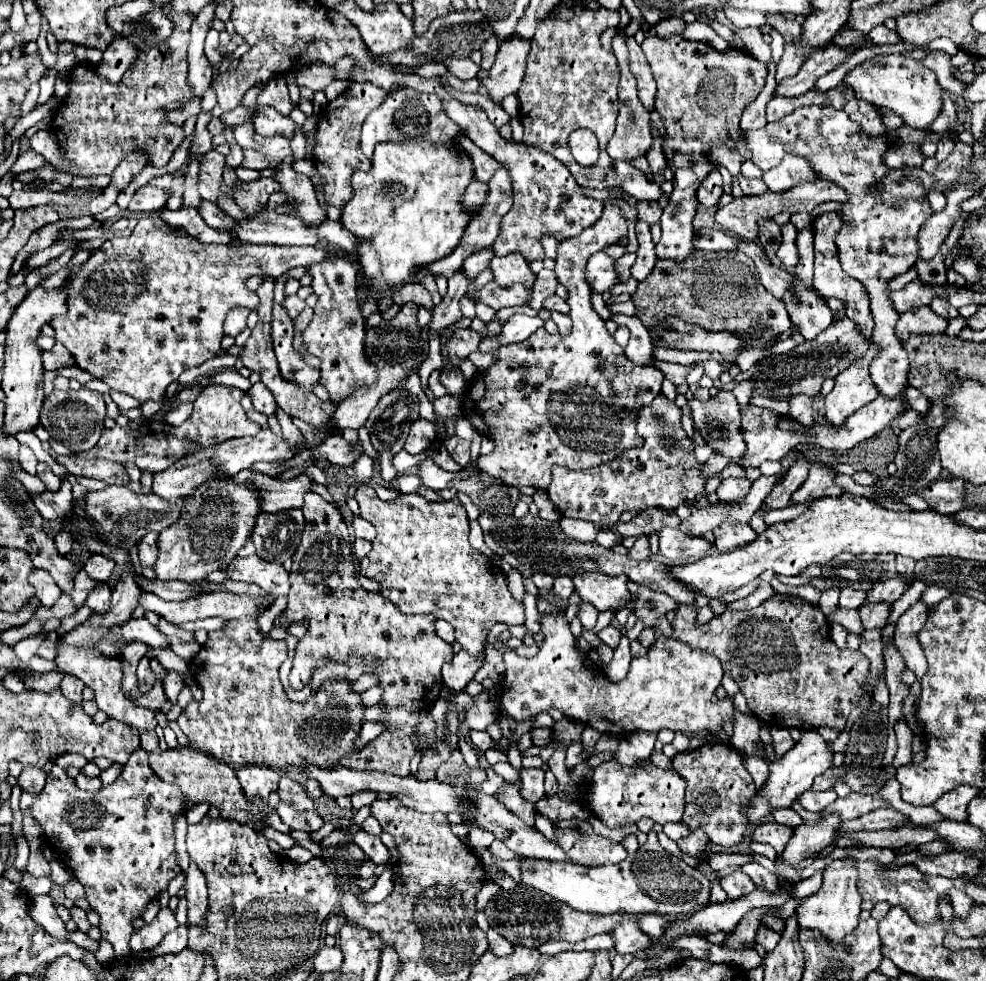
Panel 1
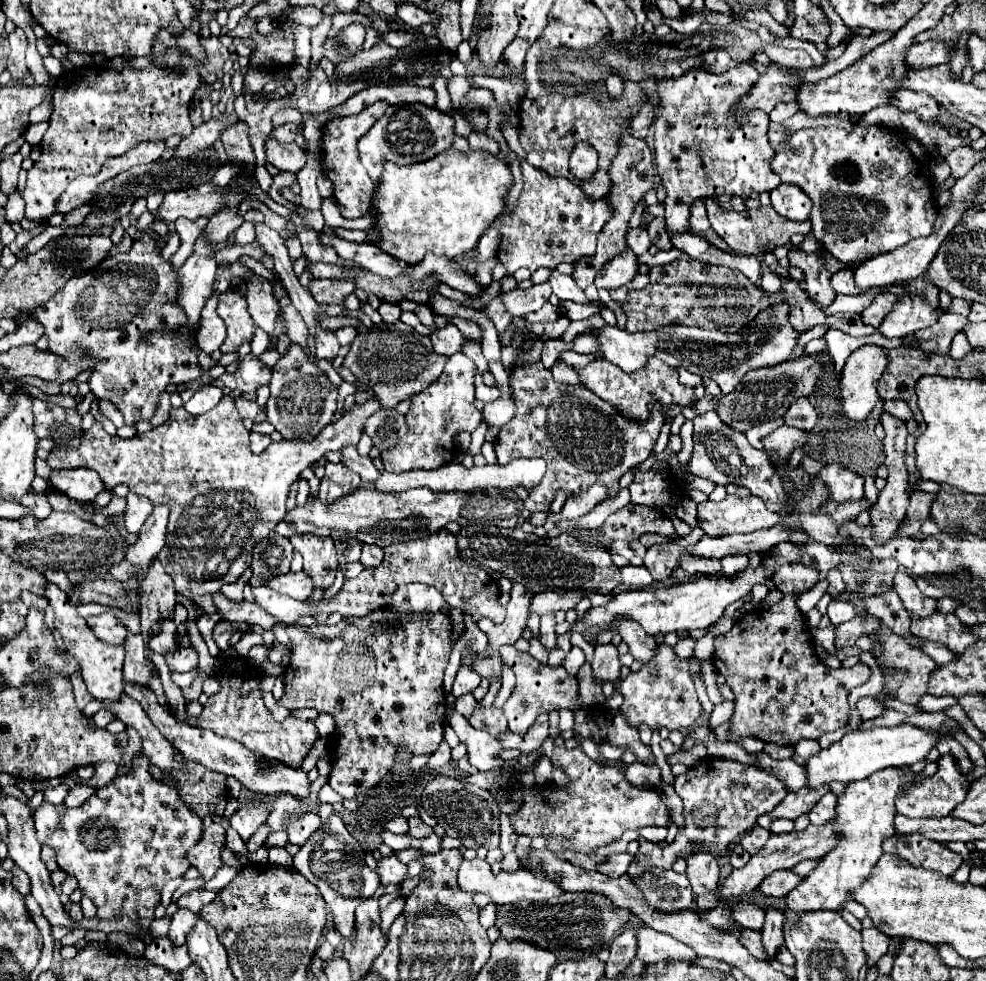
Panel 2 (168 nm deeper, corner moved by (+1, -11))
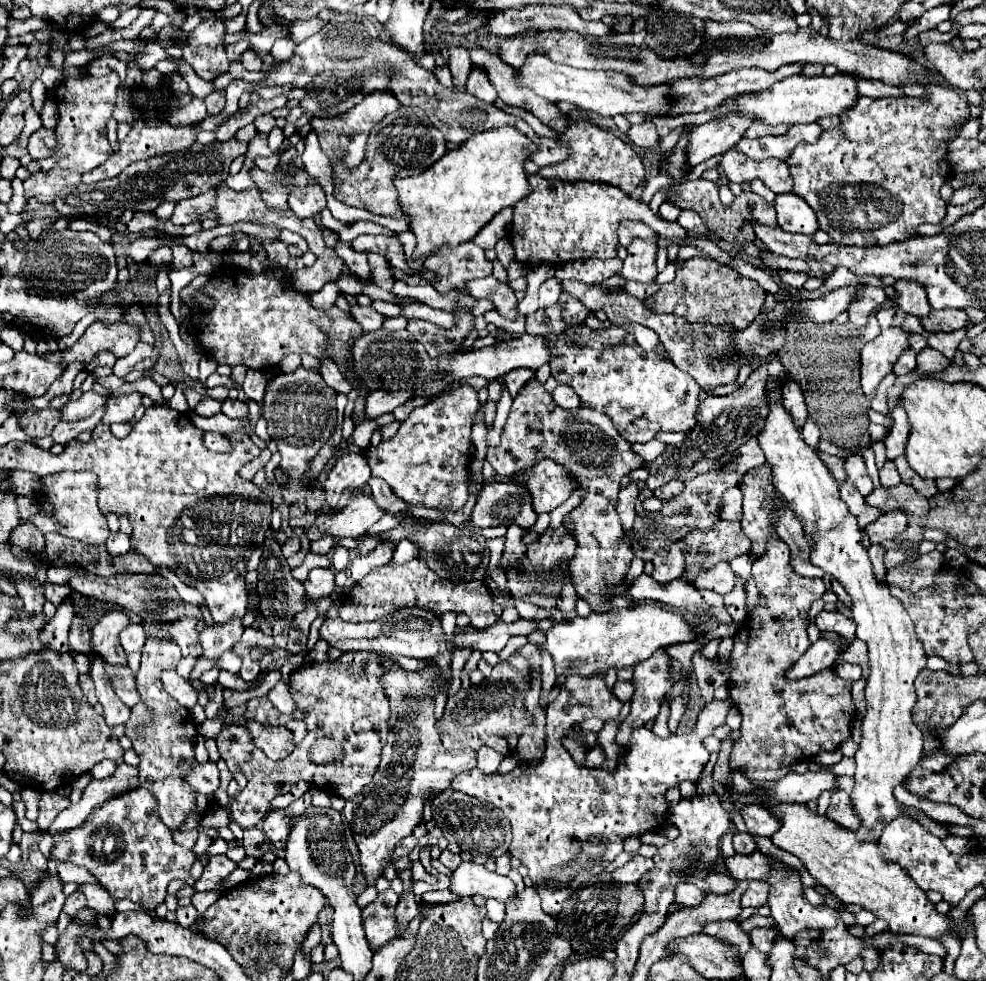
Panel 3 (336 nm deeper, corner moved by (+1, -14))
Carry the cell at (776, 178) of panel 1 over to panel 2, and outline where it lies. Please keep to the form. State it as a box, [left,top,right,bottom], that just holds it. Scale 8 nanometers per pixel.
[770,184,812,222]

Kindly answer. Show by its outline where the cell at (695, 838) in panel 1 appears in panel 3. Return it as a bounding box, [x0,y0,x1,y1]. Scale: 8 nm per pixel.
[706,871,734,893]

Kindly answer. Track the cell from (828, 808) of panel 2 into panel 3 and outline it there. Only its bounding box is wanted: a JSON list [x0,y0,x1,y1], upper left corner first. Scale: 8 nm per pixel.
[826,791,856,831]

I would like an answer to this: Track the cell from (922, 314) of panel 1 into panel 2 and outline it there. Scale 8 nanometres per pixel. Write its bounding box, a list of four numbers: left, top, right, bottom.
[880,275,939,338]

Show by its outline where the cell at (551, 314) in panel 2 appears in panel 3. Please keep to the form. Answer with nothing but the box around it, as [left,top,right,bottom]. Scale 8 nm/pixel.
[526,305,700,443]

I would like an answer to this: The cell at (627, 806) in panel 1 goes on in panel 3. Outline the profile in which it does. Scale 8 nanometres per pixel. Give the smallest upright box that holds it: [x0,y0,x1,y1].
[450,675,732,915]

